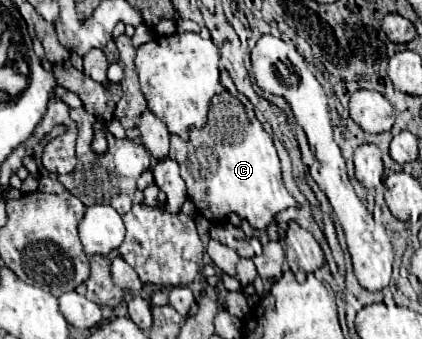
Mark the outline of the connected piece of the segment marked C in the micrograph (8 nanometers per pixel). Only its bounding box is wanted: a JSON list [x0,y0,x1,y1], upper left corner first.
[170,91,296,229]

